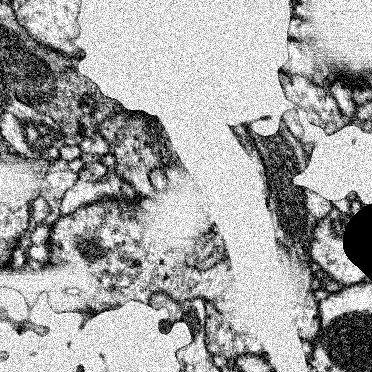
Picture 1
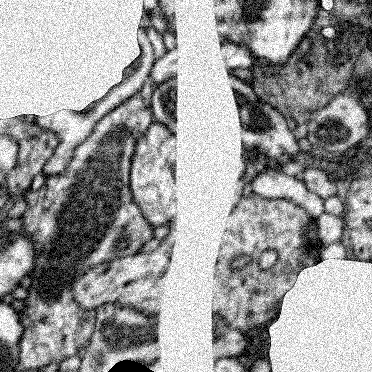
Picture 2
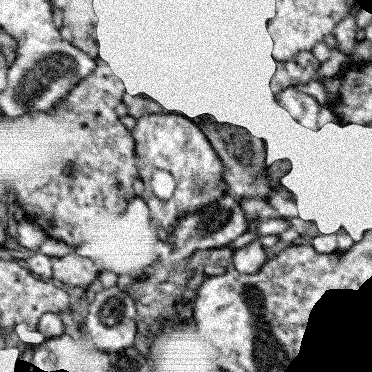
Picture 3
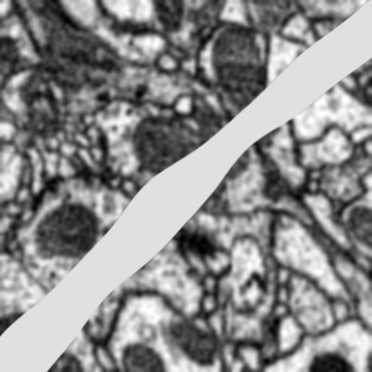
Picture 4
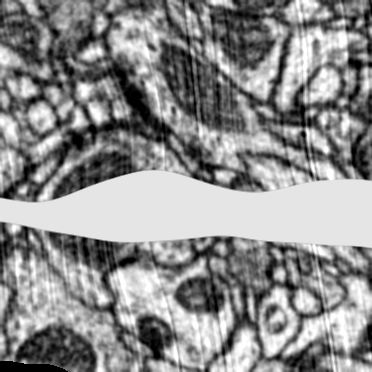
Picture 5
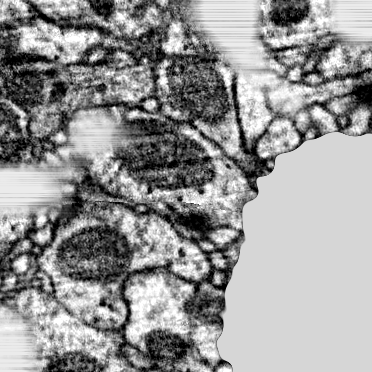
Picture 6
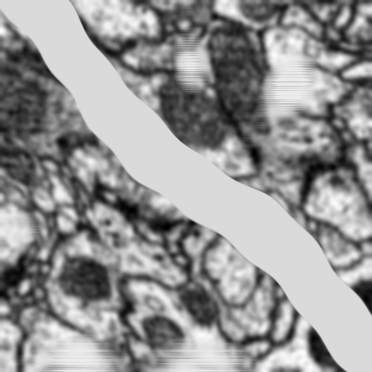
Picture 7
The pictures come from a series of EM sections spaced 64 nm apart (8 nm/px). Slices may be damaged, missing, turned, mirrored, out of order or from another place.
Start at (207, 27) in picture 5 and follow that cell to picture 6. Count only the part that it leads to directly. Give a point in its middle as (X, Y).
(202, 91)

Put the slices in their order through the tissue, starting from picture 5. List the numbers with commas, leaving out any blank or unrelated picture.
5, 6, 4, 7, 1, 3, 2

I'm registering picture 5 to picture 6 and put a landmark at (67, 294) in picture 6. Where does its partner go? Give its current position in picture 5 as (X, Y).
(57, 267)

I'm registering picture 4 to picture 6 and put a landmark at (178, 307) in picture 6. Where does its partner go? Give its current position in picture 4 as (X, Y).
(161, 326)

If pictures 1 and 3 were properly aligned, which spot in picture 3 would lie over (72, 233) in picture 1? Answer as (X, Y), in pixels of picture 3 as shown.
(70, 231)

